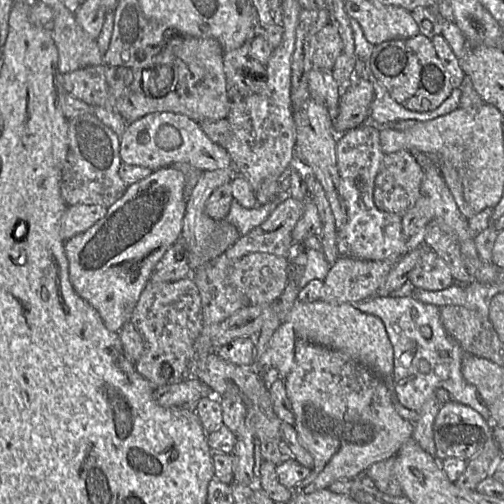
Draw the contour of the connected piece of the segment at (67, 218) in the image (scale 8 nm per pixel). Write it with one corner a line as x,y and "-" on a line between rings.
69,205
63,215
61,236
64,241
85,232
107,213
100,205

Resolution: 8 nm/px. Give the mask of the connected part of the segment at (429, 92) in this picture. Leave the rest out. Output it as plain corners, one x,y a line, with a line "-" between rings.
421,34
375,45
368,61
371,76
401,106
416,112
438,108
451,94
451,76
438,57
431,39

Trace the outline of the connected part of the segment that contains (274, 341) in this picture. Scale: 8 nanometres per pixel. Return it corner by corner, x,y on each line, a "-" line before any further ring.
282,322
273,333
263,356
265,370
273,368
280,378
285,378
295,363
295,346
298,336
289,322

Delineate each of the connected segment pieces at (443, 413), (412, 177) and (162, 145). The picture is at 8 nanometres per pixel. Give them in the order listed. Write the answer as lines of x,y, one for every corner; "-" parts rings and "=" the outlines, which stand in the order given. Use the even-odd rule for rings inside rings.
448,402
438,412
433,425
435,457
438,461
448,458
471,460
480,453
486,442
492,437
492,423
470,406
=
408,151
385,154
374,179
372,199
381,211
404,216
415,205
424,171
=
172,112
152,113
128,123
124,133
120,136
119,152
122,163
151,170
176,163
188,163
202,171
227,169
235,174
228,152
213,142
198,122
185,115

